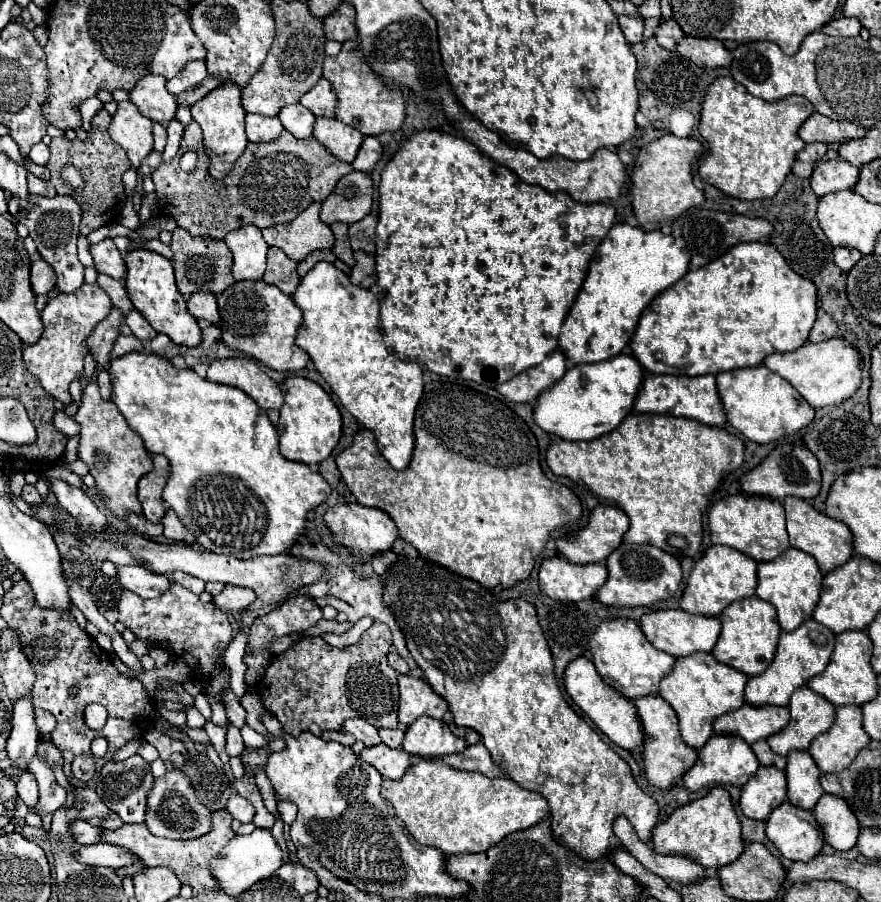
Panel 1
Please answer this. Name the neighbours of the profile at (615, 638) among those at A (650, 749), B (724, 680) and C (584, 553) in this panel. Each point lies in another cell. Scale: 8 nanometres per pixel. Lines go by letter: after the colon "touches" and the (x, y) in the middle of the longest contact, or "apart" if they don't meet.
A: touches (645, 696)
B: touches (666, 677)
C: apart

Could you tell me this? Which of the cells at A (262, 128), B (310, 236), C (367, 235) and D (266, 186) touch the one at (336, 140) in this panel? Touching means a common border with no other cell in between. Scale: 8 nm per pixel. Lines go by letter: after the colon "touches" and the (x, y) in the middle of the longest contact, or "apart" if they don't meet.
A: apart
B: apart
C: apart
D: touches (328, 150)

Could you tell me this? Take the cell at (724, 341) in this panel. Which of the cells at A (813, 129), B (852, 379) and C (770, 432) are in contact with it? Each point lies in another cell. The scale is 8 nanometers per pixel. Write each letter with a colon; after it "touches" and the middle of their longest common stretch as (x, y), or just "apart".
A: apart
B: touches (784, 352)
C: touches (739, 368)

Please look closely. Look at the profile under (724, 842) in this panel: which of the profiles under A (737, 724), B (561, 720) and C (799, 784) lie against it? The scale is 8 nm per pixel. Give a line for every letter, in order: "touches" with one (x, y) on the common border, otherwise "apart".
A: apart
B: touches (653, 830)
C: apart

